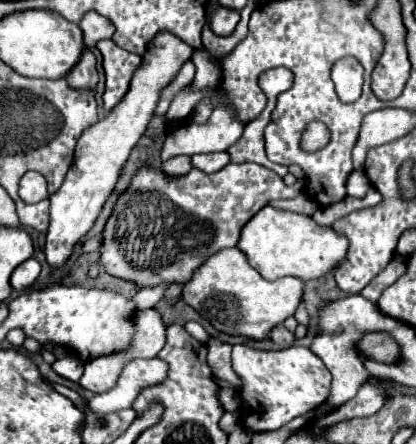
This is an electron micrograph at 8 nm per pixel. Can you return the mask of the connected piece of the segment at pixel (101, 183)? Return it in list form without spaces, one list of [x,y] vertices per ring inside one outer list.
[[[159,32],[149,44],[147,52],[143,54],[143,62],[131,80],[131,88],[127,96],[119,102],[119,106],[115,106],[107,114],[107,118],[103,118],[95,126],[89,126],[81,134],[77,148],[75,148],[75,160],[65,176],[65,182],[55,194],[49,196],[51,208],[49,208],[45,256],[51,266],[61,266],[69,258],[73,246],[93,226],[105,198],[109,196],[111,188],[115,186],[119,178],[119,170],[123,162],[127,160],[129,152],[133,150],[133,146],[145,132],[147,122],[153,118],[161,88],[167,86],[171,78],[175,78],[175,74],[179,72],[183,62],[191,58],[191,54],[193,54],[193,48],[187,46],[183,40],[179,40],[171,32]]]

